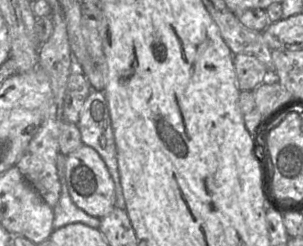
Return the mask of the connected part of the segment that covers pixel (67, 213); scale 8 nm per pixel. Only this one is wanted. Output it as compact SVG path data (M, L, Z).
M58 176L61 192L60 198L54 209L54 230L72 223L83 223L92 228L100 227L100 218L88 215L78 208L71 199L65 177Z

